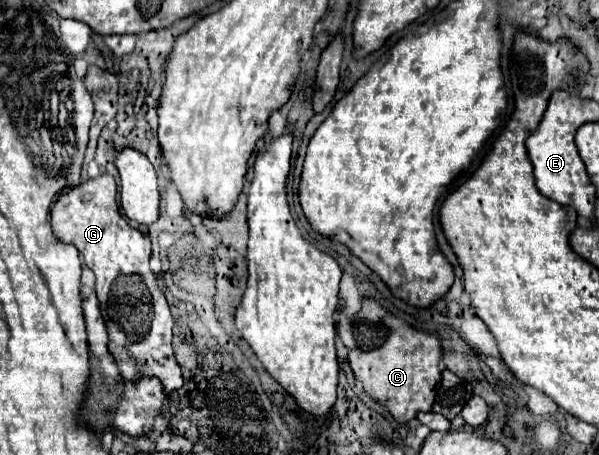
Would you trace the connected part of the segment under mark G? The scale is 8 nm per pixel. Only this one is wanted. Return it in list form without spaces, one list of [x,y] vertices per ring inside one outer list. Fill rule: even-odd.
[[[100,175],[94,181],[82,183],[74,189],[70,189],[64,197],[56,201],[52,207],[52,231],[56,239],[62,243],[70,243],[78,249],[82,257],[82,265],[88,267],[96,275],[96,297],[100,303],[100,311],[108,329],[108,349],[118,363],[118,369],[124,379],[138,381],[142,375],[156,377],[162,383],[164,393],[170,393],[174,389],[182,387],[182,373],[176,363],[174,351],[172,351],[172,313],[166,303],[164,293],[158,287],[156,275],[150,271],[150,239],[144,237],[138,229],[130,227],[124,217],[118,211],[116,203],[116,181],[112,175]]]

